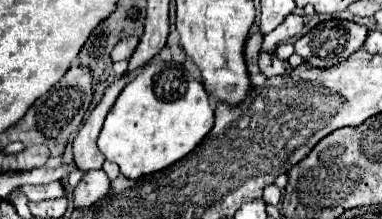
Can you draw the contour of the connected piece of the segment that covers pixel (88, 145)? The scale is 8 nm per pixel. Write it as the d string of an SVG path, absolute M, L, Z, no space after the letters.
M126 74L124 78L116 80L110 88L106 88L102 102L92 110L92 114L88 116L86 124L82 126L82 130L78 132L78 136L72 142L72 150L74 150L74 164L80 172L88 172L94 168L102 168L104 164L104 156L102 152L96 148L96 140L98 134L102 130L102 122L108 114L108 110L112 108L112 102L118 98L118 94L122 92L124 84L130 80L130 76Z

